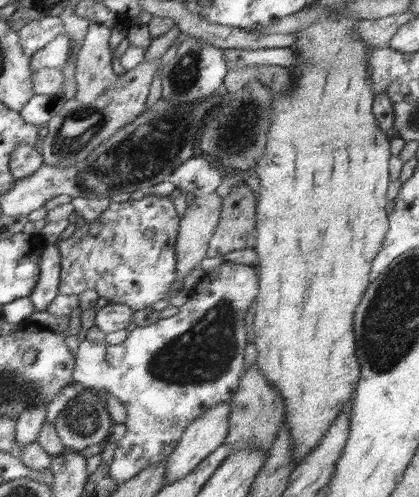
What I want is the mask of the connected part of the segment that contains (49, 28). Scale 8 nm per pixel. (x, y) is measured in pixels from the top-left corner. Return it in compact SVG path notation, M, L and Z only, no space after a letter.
M50 16L32 20L18 33L19 45L23 47L23 53L31 57L66 31L59 16Z

